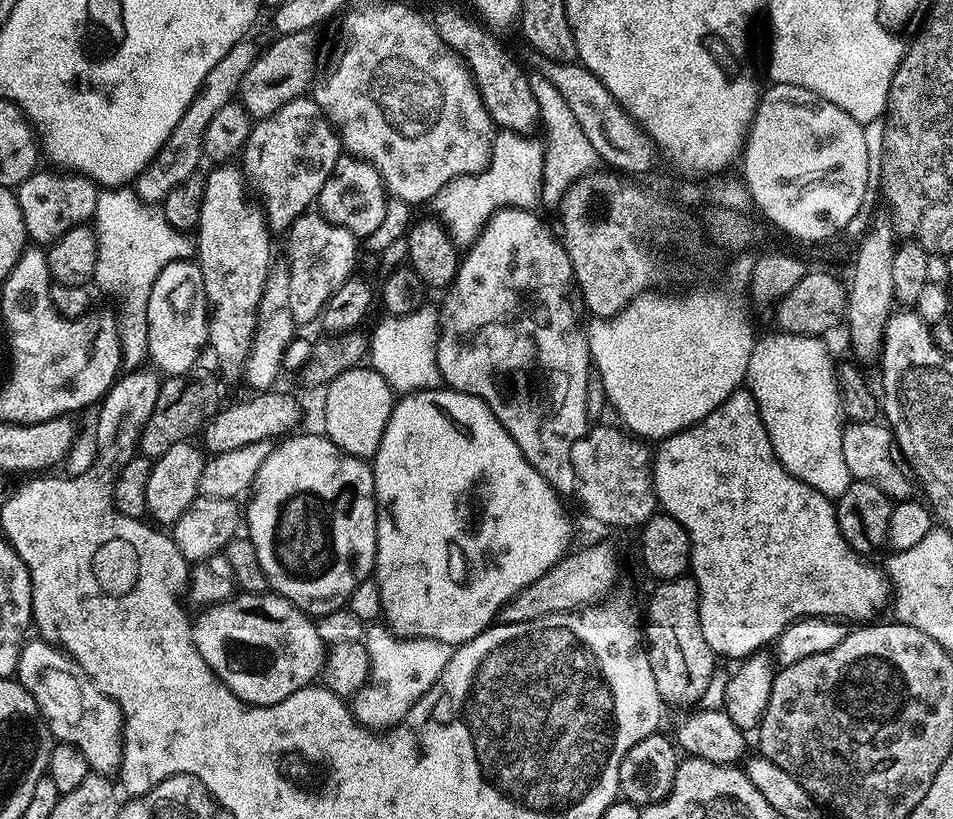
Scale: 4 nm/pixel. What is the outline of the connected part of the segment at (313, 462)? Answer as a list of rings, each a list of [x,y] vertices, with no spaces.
[[[324,434],[319,436],[292,436],[289,440],[281,439],[273,447],[266,462],[258,470],[256,480],[252,483],[250,497],[252,501],[246,508],[246,536],[254,542],[254,550],[258,550],[258,562],[262,562],[262,570],[266,574],[268,583],[273,593],[285,596],[291,604],[301,608],[313,618],[325,616],[327,612],[333,612],[339,608],[345,607],[349,603],[348,595],[363,582],[364,579],[373,575],[376,566],[376,487],[372,477],[371,467],[363,459],[344,453],[342,449],[328,439]]]

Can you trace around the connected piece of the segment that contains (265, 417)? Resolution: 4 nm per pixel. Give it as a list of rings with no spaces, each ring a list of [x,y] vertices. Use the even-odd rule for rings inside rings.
[[[264,390],[259,394],[252,394],[249,400],[240,400],[237,404],[221,407],[216,415],[204,425],[203,451],[208,454],[238,450],[242,446],[250,446],[254,442],[271,441],[272,436],[279,437],[287,433],[300,420],[300,404],[288,392]]]

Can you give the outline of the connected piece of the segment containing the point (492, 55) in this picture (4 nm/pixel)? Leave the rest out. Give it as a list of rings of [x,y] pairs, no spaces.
[[[444,8],[434,17],[436,33],[453,48],[464,61],[484,108],[490,114],[497,129],[521,134],[537,127],[540,119],[538,102],[534,102],[534,92],[530,90],[528,72],[520,69],[520,64],[500,45],[499,35],[493,34],[479,19],[471,20],[456,8]]]

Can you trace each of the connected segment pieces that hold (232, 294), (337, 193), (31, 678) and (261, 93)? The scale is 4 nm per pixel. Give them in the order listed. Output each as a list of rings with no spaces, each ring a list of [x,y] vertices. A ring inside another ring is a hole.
[[[228,162],[207,173],[198,229],[200,241],[195,241],[194,252],[197,257],[200,255],[202,286],[210,305],[208,344],[216,351],[216,360],[226,371],[239,373],[256,333],[256,311],[274,264],[274,236],[263,207],[248,197],[250,184],[245,173],[234,165]]]
[[[341,154],[330,178],[326,178],[326,186],[322,186],[316,206],[319,213],[332,224],[342,224],[353,236],[365,238],[382,223],[389,196],[384,179],[373,164],[358,156]]]
[[[43,638],[35,639],[32,641],[29,639],[20,649],[20,661],[15,671],[20,685],[32,695],[34,702],[40,707],[41,716],[48,723],[48,729],[51,730],[53,737],[59,743],[69,744],[78,750],[82,750],[91,771],[101,774],[115,773],[120,766],[122,751],[120,708],[109,696],[102,694],[102,690],[98,690],[98,686],[94,686],[94,682],[82,671],[78,662],[64,651],[63,647]]]
[[[311,31],[279,35],[276,41],[246,70],[240,83],[238,103],[248,112],[253,121],[264,120],[270,114],[282,110],[286,102],[299,100],[312,87],[318,71],[316,64],[316,40]]]

